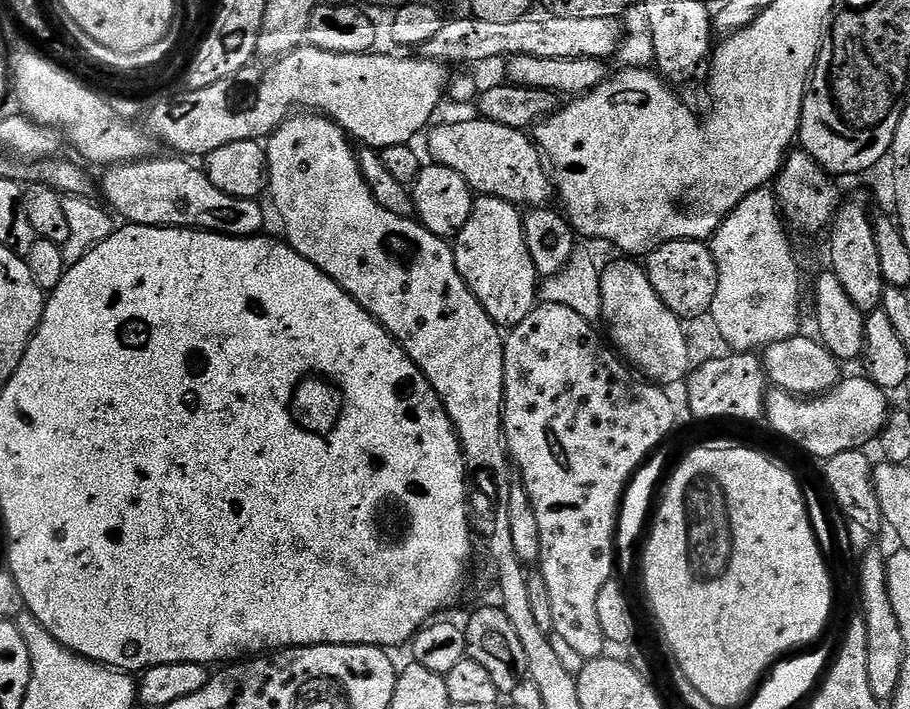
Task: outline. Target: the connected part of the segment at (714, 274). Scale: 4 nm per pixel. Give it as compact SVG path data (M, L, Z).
M675 240L658 246L646 257L650 284L666 307L684 322L707 317L718 289L718 268L709 245L702 240Z

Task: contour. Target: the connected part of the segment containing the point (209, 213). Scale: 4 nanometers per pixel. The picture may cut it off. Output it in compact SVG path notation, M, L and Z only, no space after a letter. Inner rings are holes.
M145 158L127 164L114 164L107 169L98 188L104 191L105 205L129 224L145 224L155 228L195 228L216 232L219 236L259 236L264 229L264 212L259 199L247 200L222 194L191 159L156 160Z

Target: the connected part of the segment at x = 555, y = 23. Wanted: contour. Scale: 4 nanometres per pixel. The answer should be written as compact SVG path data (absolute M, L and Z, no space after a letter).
M465 14L457 20L445 19L442 30L430 38L430 42L420 45L418 52L423 59L437 60L439 64L453 66L452 64L480 64L483 60L496 60L499 56L509 58L516 55L529 55L532 58L542 59L582 59L594 58L605 62L620 51L620 45L625 37L625 25L617 18L562 18L551 14L544 17L529 14L517 21L507 23L493 23L480 21L476 16Z

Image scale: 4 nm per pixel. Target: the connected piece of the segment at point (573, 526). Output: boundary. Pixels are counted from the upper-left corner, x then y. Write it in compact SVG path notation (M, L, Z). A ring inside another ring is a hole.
M541 303L529 316L522 318L517 328L507 333L504 341L504 439L508 441L508 451L518 469L519 479L528 491L534 506L534 514L538 514L538 531L542 534L542 554L538 561L538 573L546 580L550 590L550 601L553 606L553 632L564 639L584 661L599 660L605 655L606 641L602 634L602 622L598 619L598 594L602 594L602 586L613 579L612 573L612 539L618 536L618 517L621 511L621 496L627 472L644 452L659 441L672 424L672 412L677 405L667 396L663 387L645 382L643 379L632 380L633 373L629 365L609 345L605 337L592 329L593 321L582 314L574 314L566 306Z

